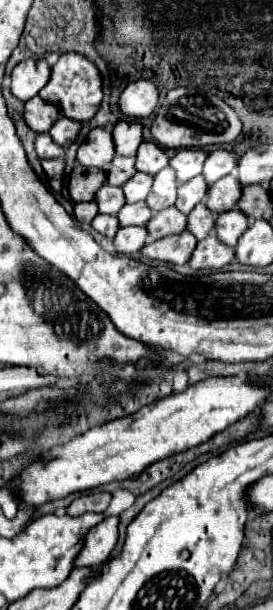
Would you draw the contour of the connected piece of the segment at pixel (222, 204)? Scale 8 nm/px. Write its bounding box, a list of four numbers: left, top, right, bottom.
[207,175,241,213]

